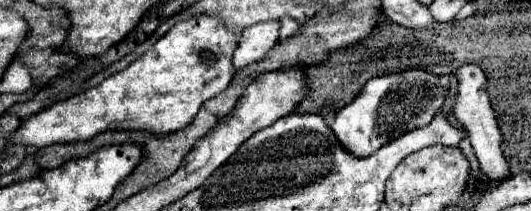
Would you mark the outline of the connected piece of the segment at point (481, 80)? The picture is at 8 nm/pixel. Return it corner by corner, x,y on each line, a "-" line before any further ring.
476,64
460,66
454,72
454,76
458,80
458,88
456,88
458,90
458,96
456,96
456,104
454,104
454,114
456,114
458,122
468,130
472,148
474,148
478,160
480,160
482,170
490,176
490,184
492,186
498,186
500,182
504,182
510,176
510,170
508,170
506,158
504,158
502,148
500,148
502,136
500,136
496,118
494,118
494,110
492,110
490,100
488,100
488,94
486,94
486,76
480,70
480,66
476,66

